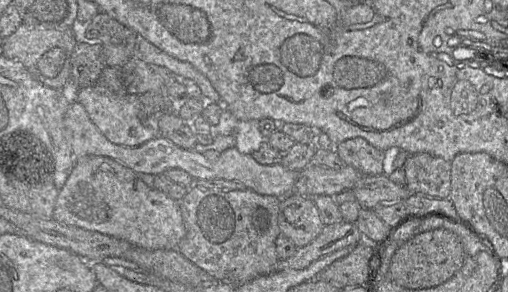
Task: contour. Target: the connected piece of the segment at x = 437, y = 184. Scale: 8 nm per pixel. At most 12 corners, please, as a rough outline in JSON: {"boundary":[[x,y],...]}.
{"boundary":[[410,154],[403,165],[411,193],[448,198],[451,162]]}

